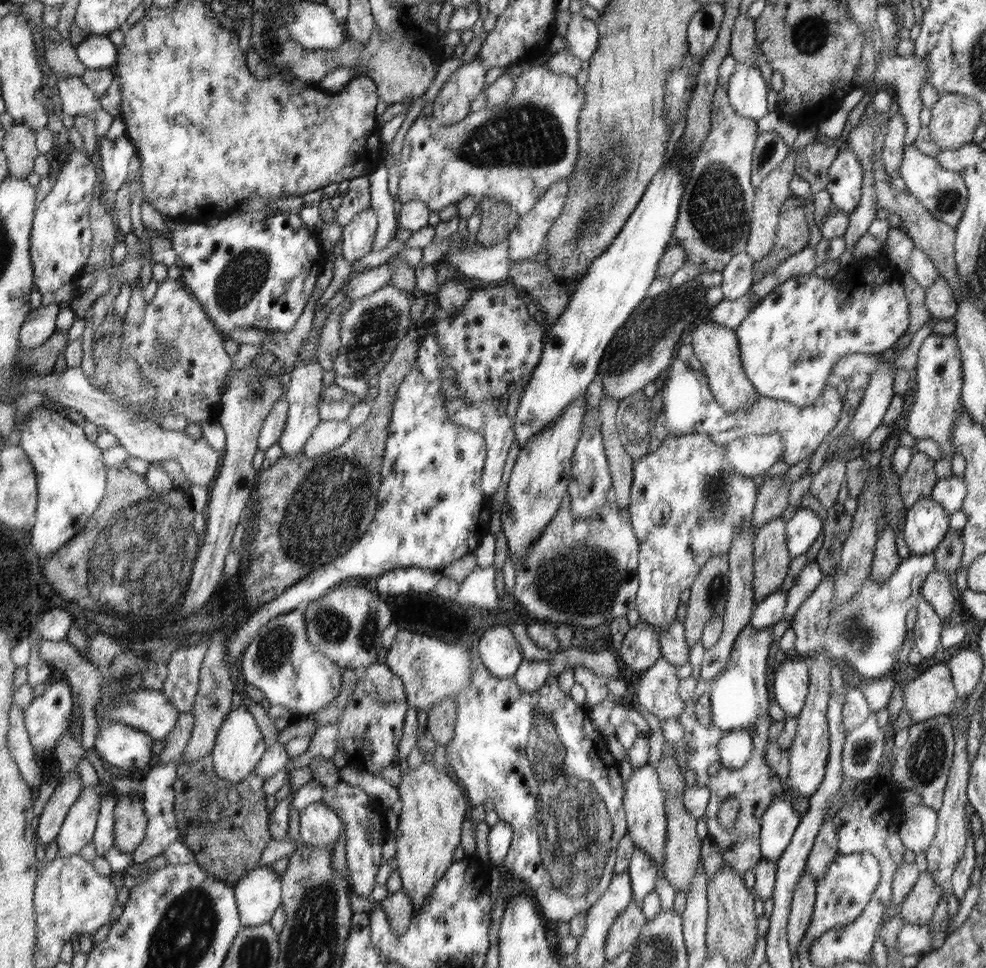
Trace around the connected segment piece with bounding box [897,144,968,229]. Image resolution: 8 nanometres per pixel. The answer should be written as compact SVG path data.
M914 144L903 148L903 157L897 171L904 179L906 192L918 198L936 220L941 220L954 229L958 226L968 199L967 186L961 174L946 170L938 158L920 152Z

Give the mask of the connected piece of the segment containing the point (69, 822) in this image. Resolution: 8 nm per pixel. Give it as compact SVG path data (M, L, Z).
M98 783L92 789L83 789L70 807L55 841L58 856L79 854L88 842L93 842L101 796L106 793L104 784Z

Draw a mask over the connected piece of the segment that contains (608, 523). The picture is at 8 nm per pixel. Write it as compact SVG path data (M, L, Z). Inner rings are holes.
M613 491L607 494L607 500L599 514L591 518L581 518L579 521L572 518L570 497L567 496L557 516L546 527L544 534L540 535L536 545L516 564L516 585L510 603L520 604L540 621L570 622L582 628L608 625L608 620L620 618L630 608L638 605L638 566L638 539L632 529L629 509L628 506L617 506Z

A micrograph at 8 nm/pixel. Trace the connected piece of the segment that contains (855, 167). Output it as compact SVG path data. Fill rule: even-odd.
M844 145L830 165L825 190L836 208L850 214L859 206L860 192L863 192L860 184L863 184L863 165L854 151Z

